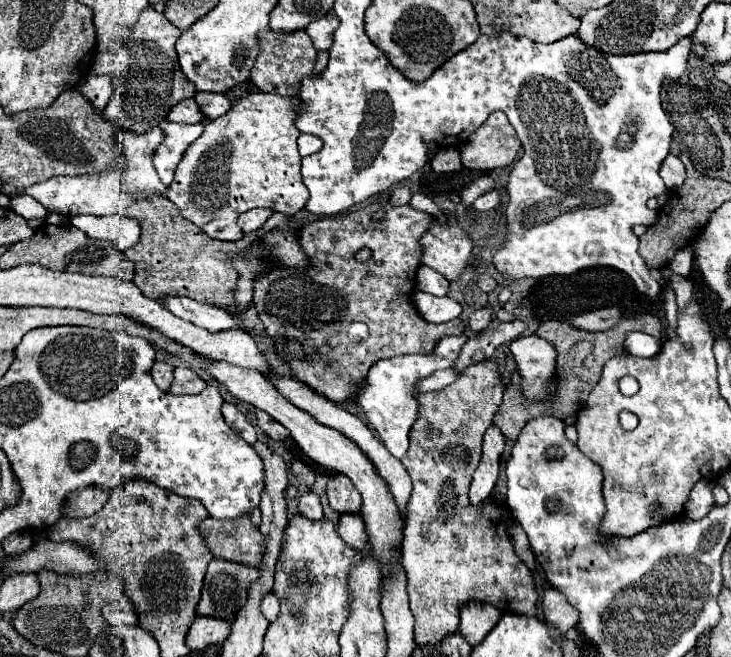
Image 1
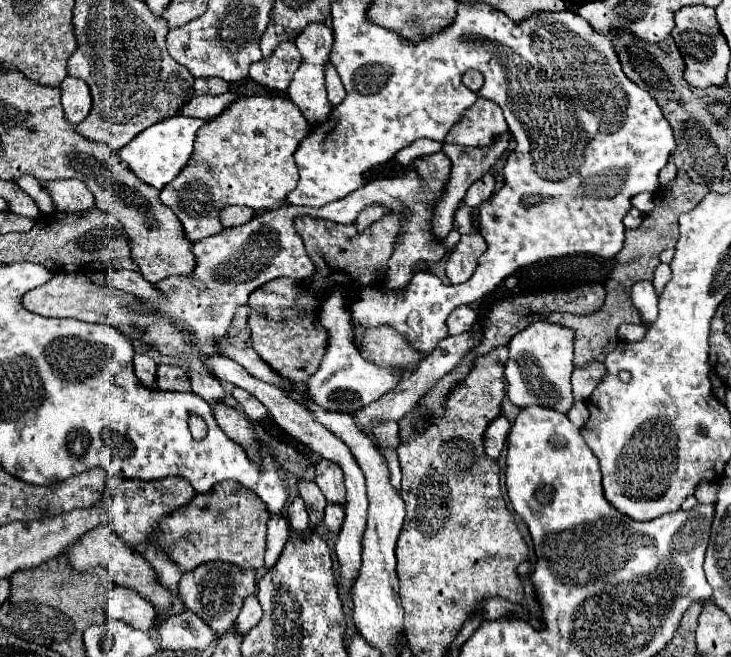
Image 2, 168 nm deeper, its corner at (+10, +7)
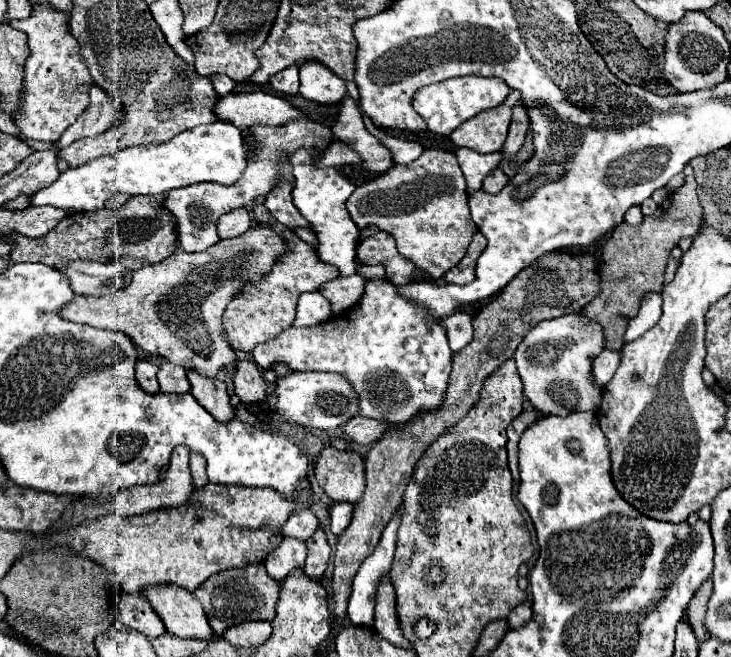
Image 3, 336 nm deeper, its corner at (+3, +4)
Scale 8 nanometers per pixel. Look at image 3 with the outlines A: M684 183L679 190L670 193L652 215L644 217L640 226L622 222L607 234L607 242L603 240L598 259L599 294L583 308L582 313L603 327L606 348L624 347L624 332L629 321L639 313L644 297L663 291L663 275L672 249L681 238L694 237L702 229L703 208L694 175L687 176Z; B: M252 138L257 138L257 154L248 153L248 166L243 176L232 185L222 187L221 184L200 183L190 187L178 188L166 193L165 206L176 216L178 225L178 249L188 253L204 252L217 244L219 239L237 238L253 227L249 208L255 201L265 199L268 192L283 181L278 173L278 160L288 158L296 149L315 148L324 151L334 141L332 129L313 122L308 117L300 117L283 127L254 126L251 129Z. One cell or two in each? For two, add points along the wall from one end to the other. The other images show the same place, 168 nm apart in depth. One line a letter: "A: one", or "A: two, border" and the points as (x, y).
A: one
B: two, border (248, 209), (235, 207), (224, 213), (216, 221), (216, 231), (220, 238)

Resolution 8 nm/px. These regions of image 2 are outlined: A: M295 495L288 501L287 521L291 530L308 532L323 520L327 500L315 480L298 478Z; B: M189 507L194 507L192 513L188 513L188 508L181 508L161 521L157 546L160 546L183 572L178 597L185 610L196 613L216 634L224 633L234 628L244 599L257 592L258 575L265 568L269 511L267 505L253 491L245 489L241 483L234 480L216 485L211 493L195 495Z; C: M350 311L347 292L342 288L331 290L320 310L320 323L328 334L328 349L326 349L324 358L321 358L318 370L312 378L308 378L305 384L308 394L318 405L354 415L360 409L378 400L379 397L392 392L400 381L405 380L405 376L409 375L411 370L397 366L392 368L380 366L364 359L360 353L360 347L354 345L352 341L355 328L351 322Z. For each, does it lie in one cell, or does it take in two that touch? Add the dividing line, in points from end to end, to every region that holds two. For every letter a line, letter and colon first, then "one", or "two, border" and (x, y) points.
A: two, border (295, 493), (305, 504), (309, 519), (309, 530)
B: two, border (259, 571), (252, 568), (244, 568), (235, 563), (216, 560), (203, 562), (183, 572)
C: one

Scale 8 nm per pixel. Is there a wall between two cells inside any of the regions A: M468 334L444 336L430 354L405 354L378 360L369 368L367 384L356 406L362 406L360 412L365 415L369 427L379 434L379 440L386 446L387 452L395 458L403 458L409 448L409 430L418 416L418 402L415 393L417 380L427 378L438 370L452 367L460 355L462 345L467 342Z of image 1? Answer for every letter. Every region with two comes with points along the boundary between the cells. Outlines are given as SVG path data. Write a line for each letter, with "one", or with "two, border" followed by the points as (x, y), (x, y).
A: one

